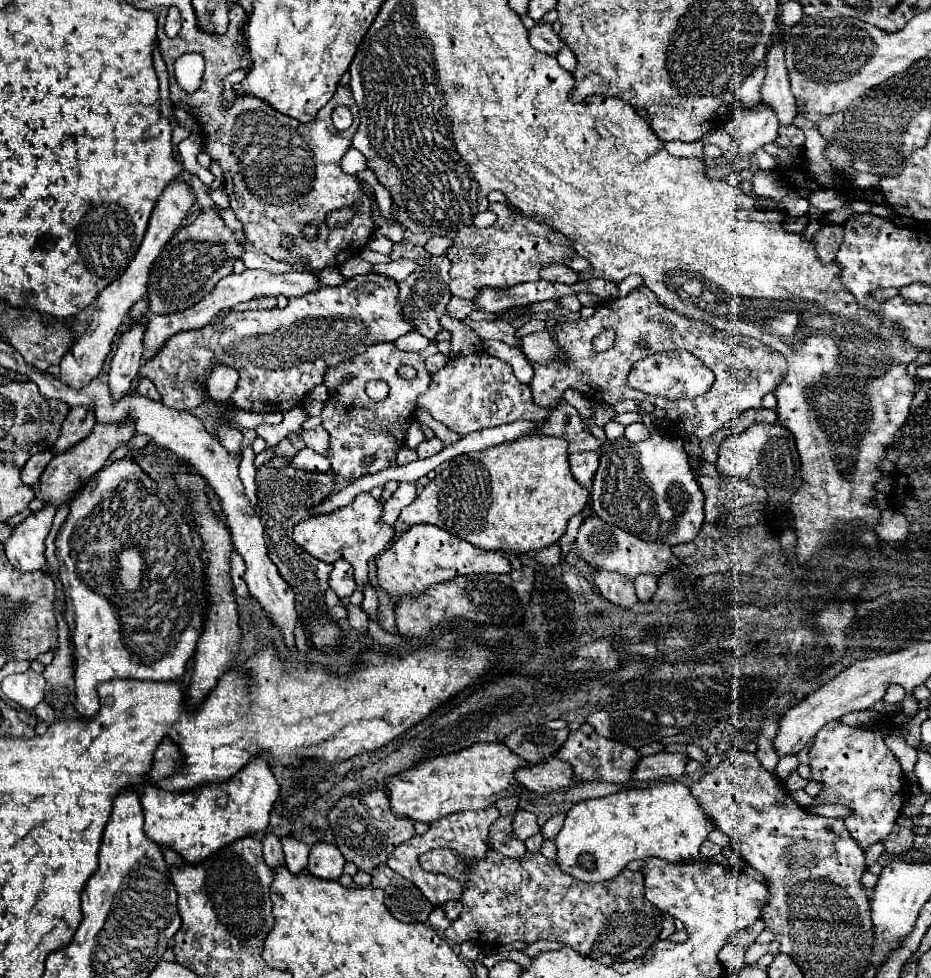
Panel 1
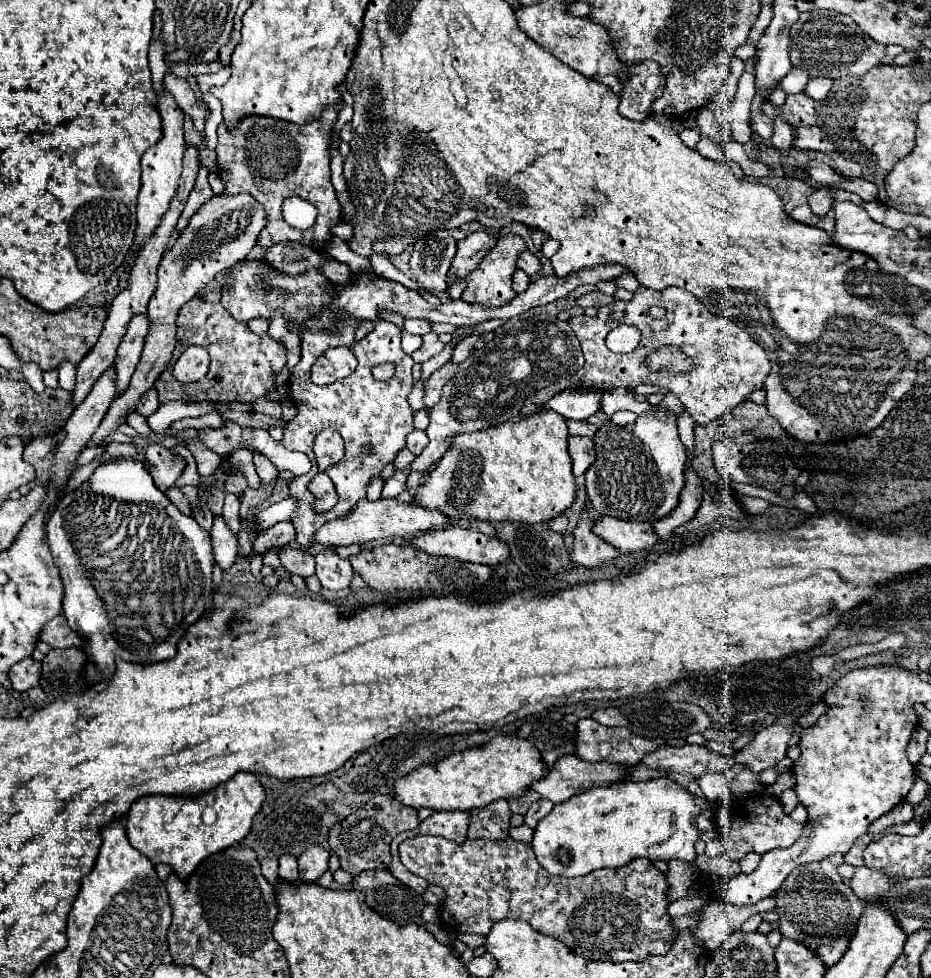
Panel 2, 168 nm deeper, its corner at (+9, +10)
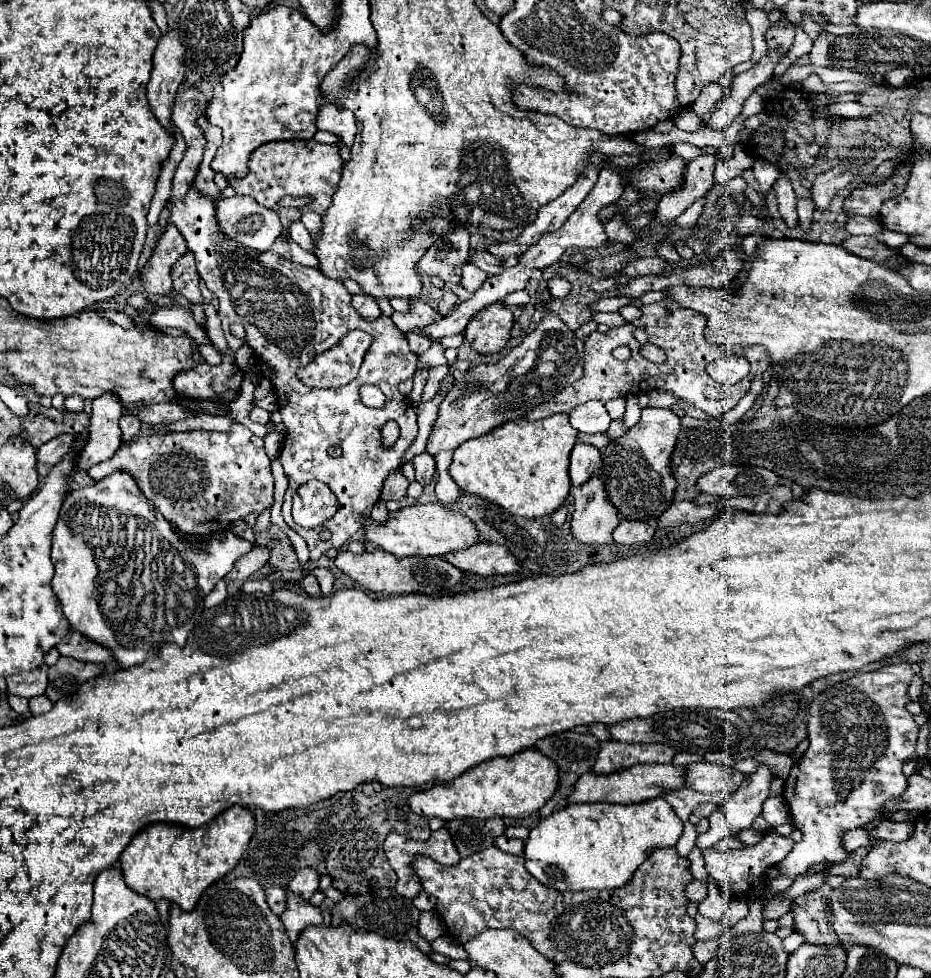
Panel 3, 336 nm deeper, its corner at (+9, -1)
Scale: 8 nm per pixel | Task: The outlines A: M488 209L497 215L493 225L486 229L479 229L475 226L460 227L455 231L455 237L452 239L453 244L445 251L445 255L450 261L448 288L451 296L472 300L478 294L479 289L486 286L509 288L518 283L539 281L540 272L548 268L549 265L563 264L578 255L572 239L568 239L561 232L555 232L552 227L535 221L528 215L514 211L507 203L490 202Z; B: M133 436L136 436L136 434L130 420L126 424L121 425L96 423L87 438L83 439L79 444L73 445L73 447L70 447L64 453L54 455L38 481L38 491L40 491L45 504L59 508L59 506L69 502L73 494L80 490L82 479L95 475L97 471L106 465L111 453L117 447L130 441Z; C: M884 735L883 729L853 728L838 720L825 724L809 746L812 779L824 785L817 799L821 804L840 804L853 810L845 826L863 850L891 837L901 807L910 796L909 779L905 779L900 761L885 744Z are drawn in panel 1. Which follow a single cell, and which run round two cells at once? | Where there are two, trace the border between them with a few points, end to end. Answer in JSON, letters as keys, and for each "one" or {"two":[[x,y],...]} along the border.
{"A":"one","B":"one","C":"one"}

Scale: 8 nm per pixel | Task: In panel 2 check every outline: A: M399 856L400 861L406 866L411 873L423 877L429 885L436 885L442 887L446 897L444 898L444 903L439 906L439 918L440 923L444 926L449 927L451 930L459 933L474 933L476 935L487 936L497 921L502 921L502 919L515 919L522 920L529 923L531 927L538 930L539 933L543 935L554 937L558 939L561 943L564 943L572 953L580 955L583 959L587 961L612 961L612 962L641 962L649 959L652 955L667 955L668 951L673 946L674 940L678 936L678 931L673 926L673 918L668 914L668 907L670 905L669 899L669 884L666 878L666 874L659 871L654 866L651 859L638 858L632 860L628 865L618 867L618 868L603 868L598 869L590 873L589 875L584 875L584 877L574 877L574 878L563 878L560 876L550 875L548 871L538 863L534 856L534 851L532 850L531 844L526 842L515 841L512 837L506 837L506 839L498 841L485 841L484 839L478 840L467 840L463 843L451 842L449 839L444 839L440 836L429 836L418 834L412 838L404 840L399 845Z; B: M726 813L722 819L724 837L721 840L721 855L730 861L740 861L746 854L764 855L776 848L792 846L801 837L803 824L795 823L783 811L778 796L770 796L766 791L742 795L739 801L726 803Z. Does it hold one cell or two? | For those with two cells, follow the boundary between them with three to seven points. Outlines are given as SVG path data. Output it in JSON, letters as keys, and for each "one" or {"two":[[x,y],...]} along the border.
{"A":"one","B":"one"}

